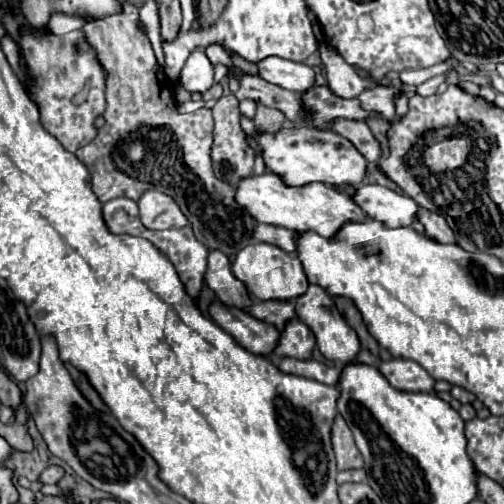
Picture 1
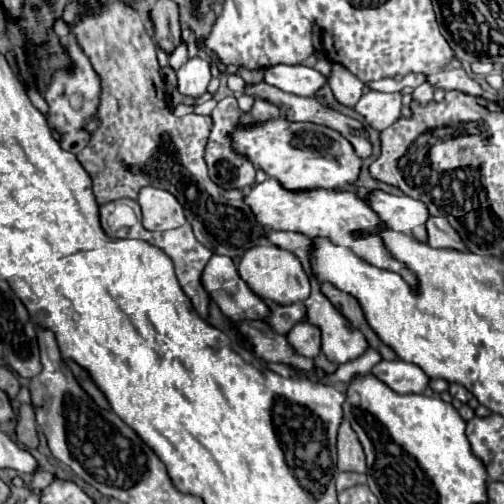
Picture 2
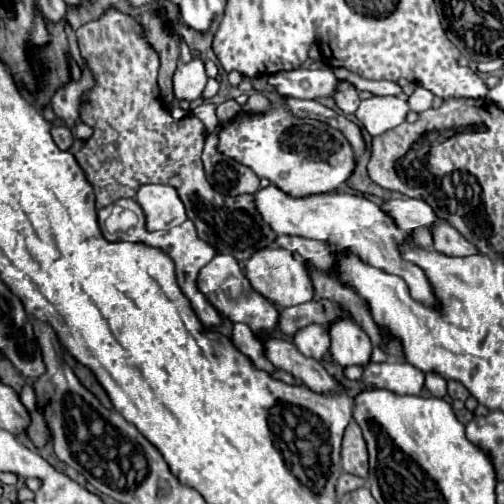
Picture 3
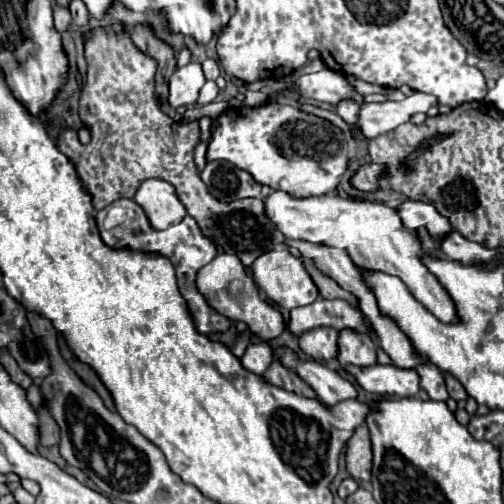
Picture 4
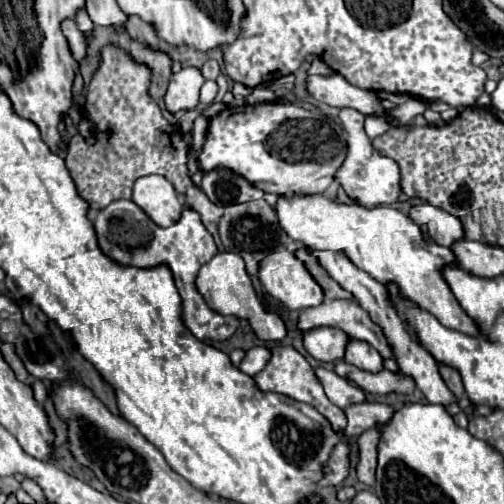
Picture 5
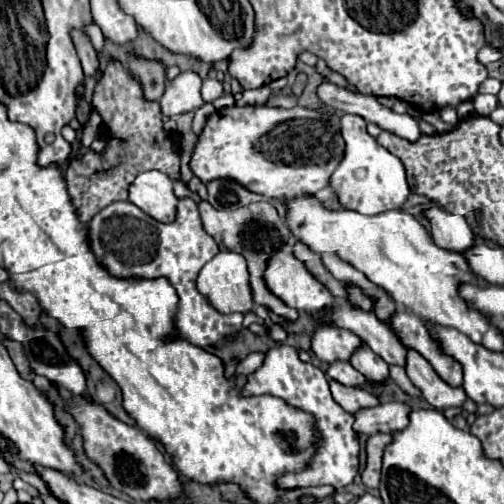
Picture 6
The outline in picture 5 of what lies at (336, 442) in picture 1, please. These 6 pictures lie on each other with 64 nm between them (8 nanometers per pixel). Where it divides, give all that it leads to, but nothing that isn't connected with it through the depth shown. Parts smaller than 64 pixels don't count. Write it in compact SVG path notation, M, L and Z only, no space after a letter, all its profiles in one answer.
M368 428L358 436L356 476L360 482L368 486L374 484L374 474L376 474L376 440L380 440L380 432L376 432L374 428Z

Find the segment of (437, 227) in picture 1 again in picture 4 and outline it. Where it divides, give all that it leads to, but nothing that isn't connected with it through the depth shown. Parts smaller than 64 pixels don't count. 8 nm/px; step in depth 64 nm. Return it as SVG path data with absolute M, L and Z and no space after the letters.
M450 230L444 238L438 240L438 250L450 260L460 260L462 264L472 264L472 260L492 260L492 264L498 262L496 250L470 242L464 236L460 236L456 230Z

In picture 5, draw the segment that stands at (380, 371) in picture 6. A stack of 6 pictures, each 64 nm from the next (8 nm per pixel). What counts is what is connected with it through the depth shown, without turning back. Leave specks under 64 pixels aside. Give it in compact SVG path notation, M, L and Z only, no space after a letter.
M350 338L346 344L344 362L354 364L356 368L368 370L368 372L380 372L380 368L384 368L382 356L376 352L376 348L372 348L364 340L354 340L354 338Z

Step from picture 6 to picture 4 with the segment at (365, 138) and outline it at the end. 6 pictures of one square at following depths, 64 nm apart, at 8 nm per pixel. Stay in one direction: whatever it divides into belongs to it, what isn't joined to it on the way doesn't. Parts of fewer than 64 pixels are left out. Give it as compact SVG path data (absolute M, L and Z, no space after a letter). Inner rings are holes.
M346 98L346 100L340 100L338 104L336 104L336 110L338 110L338 114L350 124L350 126L354 126L356 122L358 122L358 112L360 112L360 104L358 102L354 102L352 98ZM366 162L358 174L352 178L352 186L358 188L358 190L364 190L364 192L374 192L378 186L378 176L384 172L384 166L380 164L370 164Z

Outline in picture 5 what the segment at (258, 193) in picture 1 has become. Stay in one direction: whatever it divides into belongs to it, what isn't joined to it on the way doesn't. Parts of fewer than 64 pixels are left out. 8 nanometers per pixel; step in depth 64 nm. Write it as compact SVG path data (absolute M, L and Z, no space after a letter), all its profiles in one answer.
M322 194L292 198L278 196L274 212L280 228L292 240L308 246L310 250L344 252L352 264L368 272L374 280L380 280L382 284L396 282L402 290L402 296L414 300L420 308L434 314L444 326L468 334L476 332L476 324L464 316L464 310L452 296L446 280L440 276L440 268L454 264L452 252L432 240L424 240L420 228L412 224L406 214L390 206L364 208L362 204L340 204L324 198Z

